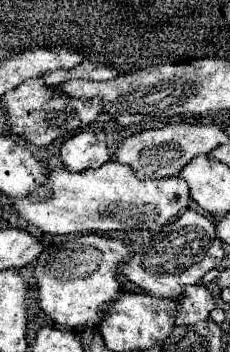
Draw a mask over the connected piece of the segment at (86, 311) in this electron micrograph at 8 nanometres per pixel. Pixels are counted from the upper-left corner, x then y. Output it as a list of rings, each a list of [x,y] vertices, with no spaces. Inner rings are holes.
[[[89,235],[89,247],[97,247],[97,255],[101,255],[101,263],[97,263],[97,271],[93,271],[93,275],[85,275],[85,279],[57,279],[57,275],[53,275],[53,271],[49,271],[49,267],[41,267],[41,257],[37,259],[35,265],[35,291],[37,291],[37,301],[39,307],[59,325],[65,327],[93,327],[97,323],[101,323],[101,319],[105,319],[105,307],[109,307],[119,295],[121,295],[121,283],[119,283],[119,271],[121,265],[129,261],[129,251],[127,247],[119,241],[119,239],[111,239],[105,237],[101,239],[99,235]]]

